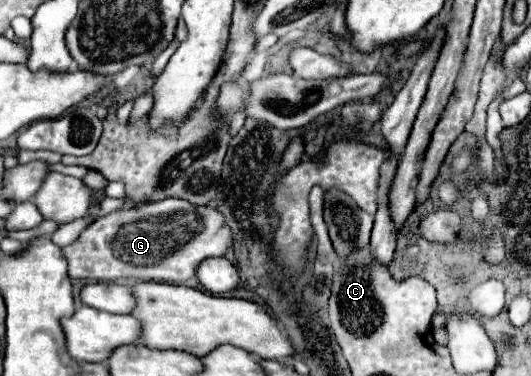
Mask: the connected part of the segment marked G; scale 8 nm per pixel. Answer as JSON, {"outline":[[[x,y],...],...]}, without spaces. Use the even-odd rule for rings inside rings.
{"outline":[[[165,198],[161,202],[149,206],[137,206],[127,210],[115,210],[99,220],[95,220],[73,244],[65,246],[61,252],[69,264],[71,278],[89,278],[113,282],[119,278],[135,278],[141,282],[167,282],[167,284],[183,284],[185,280],[195,276],[197,264],[205,258],[221,258],[227,256],[233,248],[233,232],[225,224],[223,214],[211,206],[195,206],[191,202],[179,198]]]}

